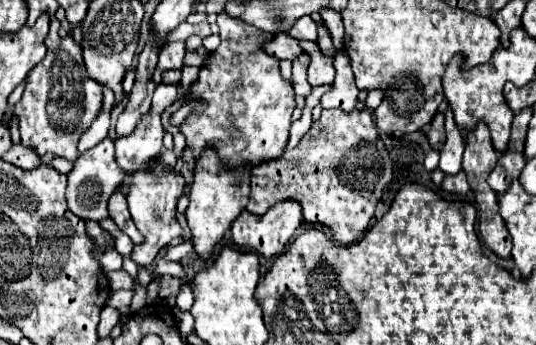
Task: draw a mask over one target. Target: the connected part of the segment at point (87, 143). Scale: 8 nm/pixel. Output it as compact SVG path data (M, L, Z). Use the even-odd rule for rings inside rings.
M109 87L103 89L105 97L103 97L103 109L97 115L95 123L81 135L79 139L79 153L85 153L89 149L93 149L99 141L103 141L107 137L109 131L109 113L111 113L111 103L113 103L113 91Z

